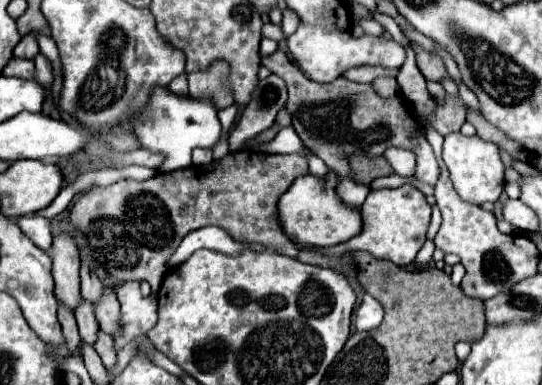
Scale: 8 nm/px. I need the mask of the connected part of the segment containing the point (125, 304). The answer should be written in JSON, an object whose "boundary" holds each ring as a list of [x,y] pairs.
{"boundary":[[[139,282],[117,284],[115,292],[121,302],[121,322],[123,322],[123,336],[115,338],[115,346],[119,350],[127,342],[131,342],[137,334],[143,334],[151,326],[155,326],[157,300],[153,300],[153,296],[143,296],[139,290]]]}

